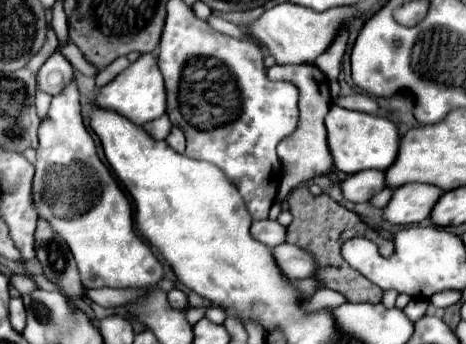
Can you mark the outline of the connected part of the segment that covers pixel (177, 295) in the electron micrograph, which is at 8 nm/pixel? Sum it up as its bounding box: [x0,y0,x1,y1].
[169,290,189,310]

